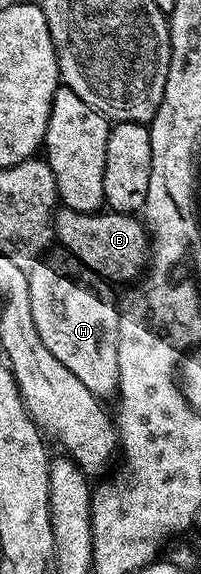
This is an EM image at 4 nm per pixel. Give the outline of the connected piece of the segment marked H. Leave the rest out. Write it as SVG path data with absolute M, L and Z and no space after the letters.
M47 257L29 267L28 297L32 299L36 332L40 340L44 340L44 348L48 348L68 372L73 372L88 392L99 396L113 395L118 389L119 299L110 291L109 281L74 257L63 257Z

